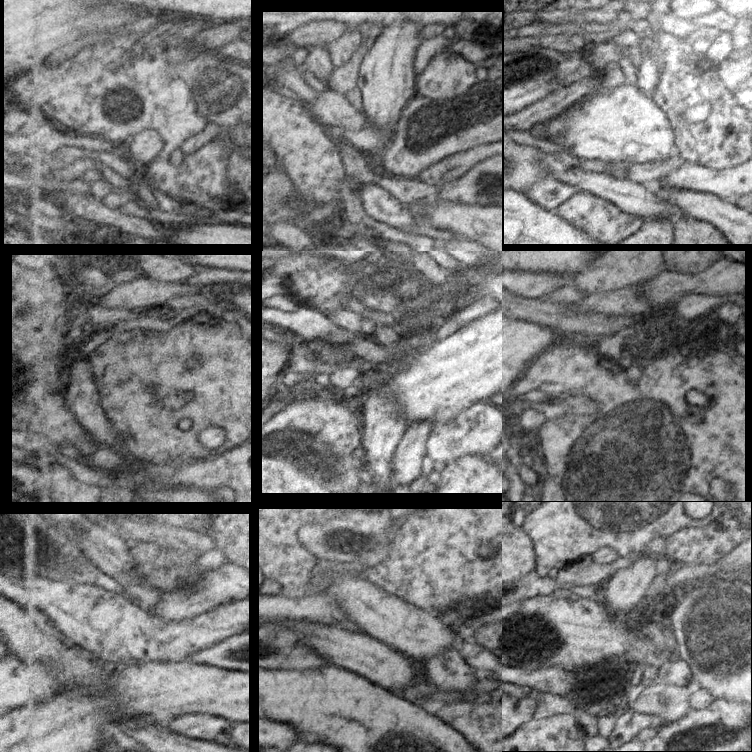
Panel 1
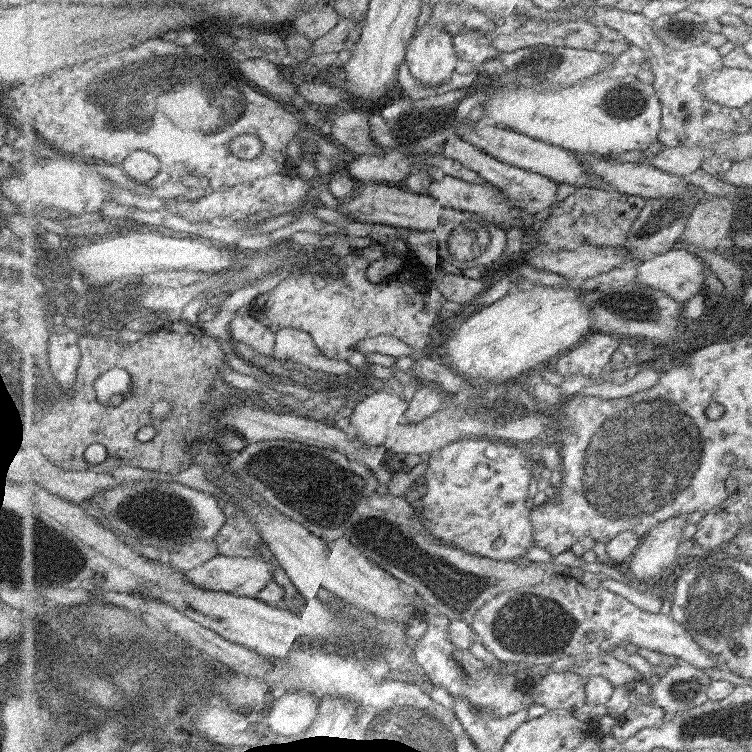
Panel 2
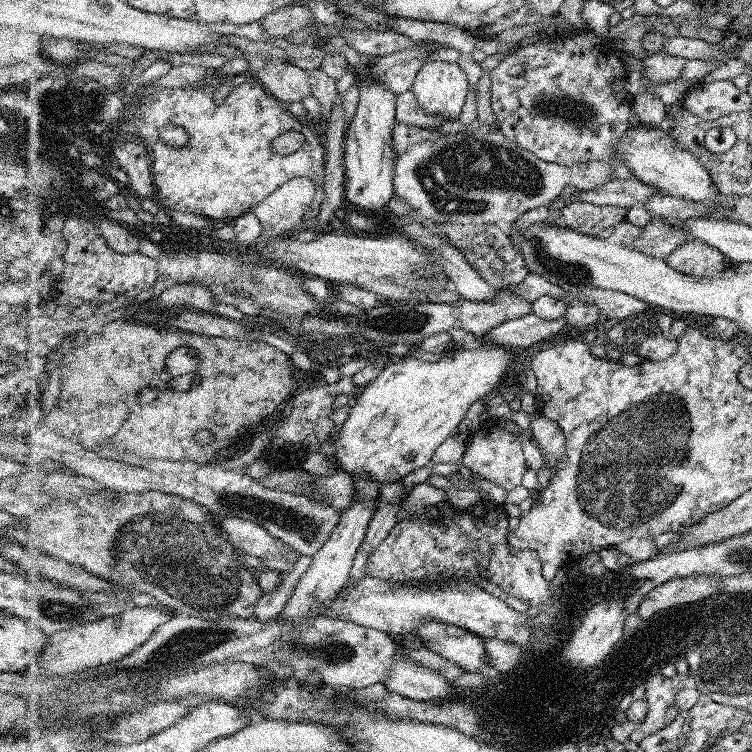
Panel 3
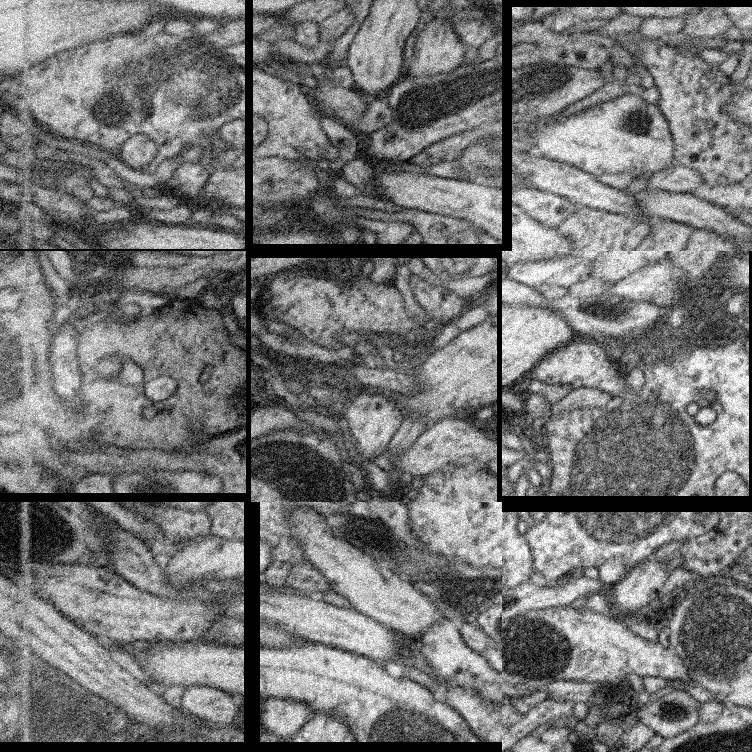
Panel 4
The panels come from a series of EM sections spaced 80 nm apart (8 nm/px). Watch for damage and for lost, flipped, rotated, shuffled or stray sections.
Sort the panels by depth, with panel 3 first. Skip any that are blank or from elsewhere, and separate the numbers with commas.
3, 1, 4, 2

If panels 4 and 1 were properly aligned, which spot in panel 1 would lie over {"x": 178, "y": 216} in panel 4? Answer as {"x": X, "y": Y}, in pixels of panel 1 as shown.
{"x": 187, "y": 211}

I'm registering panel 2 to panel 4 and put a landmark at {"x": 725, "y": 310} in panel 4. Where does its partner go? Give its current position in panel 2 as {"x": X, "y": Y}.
{"x": 733, "y": 304}

